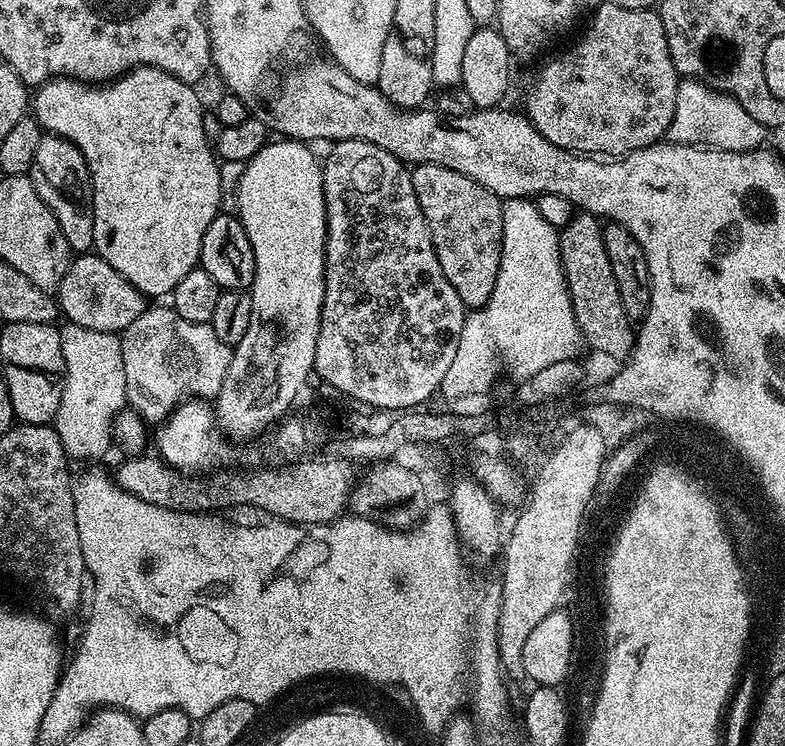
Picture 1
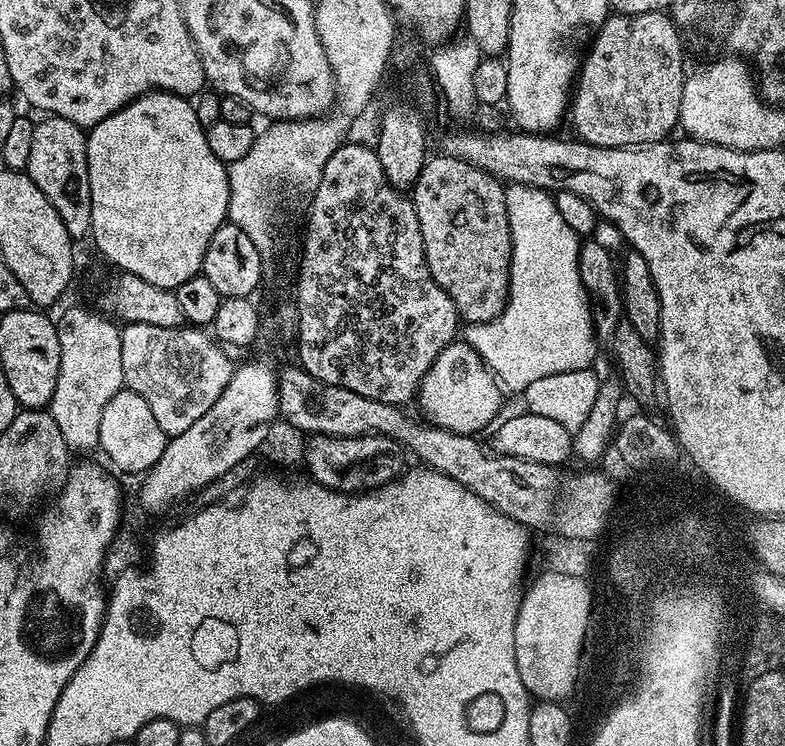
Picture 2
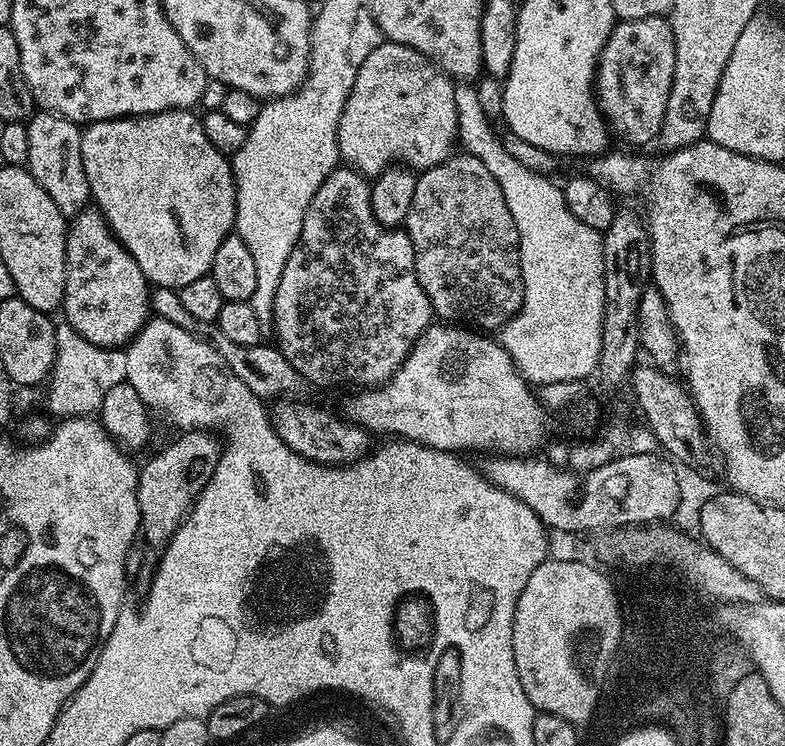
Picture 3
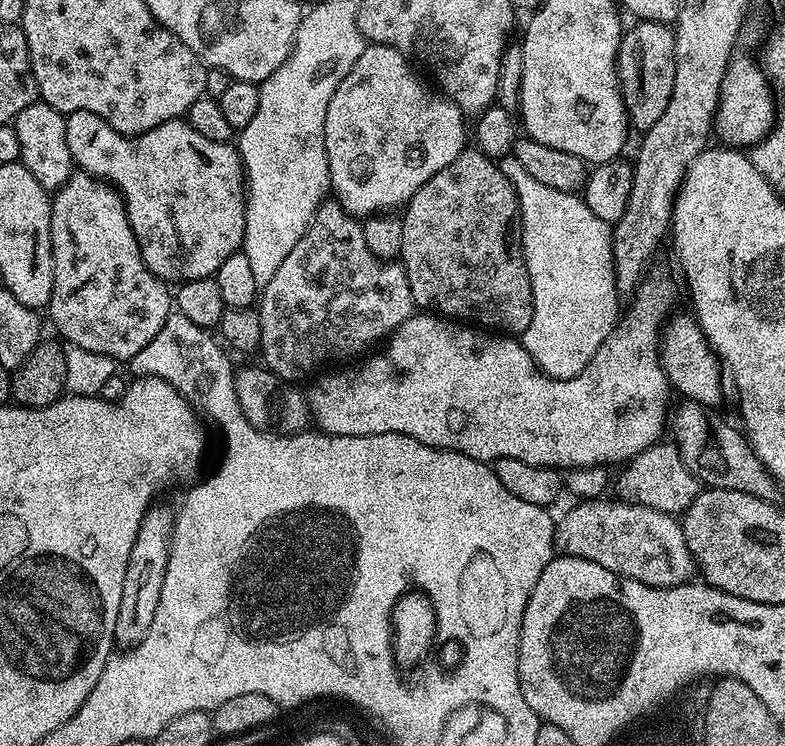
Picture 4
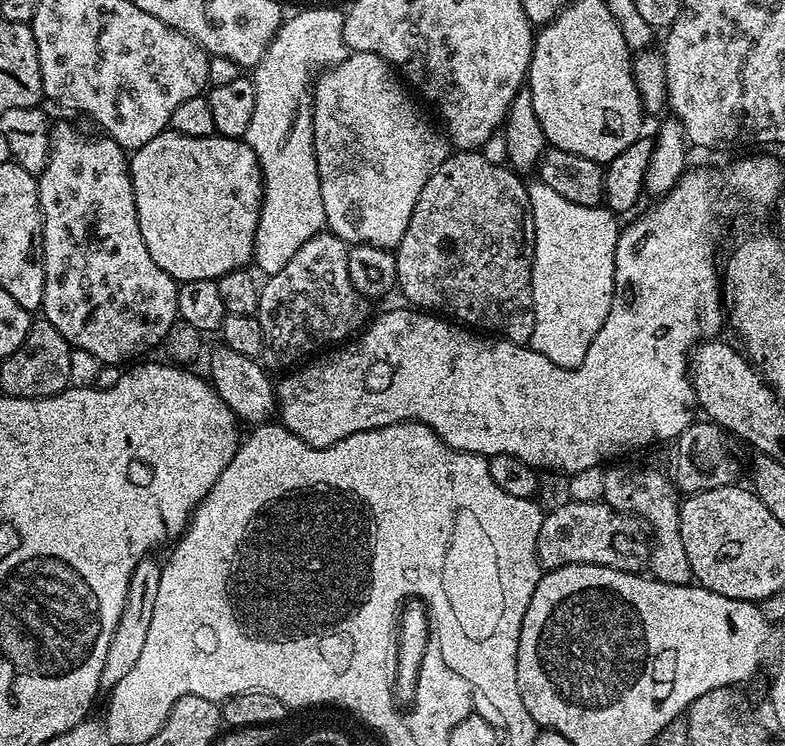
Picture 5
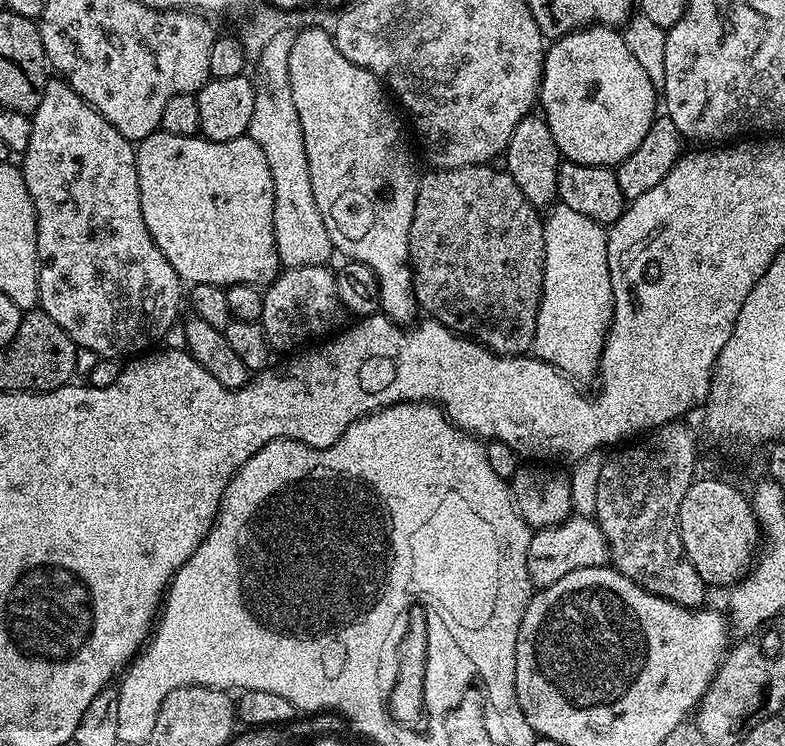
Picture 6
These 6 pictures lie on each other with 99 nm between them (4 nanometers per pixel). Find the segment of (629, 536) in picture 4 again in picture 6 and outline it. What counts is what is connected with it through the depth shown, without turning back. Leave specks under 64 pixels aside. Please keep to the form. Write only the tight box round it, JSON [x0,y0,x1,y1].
[526,515,609,589]

